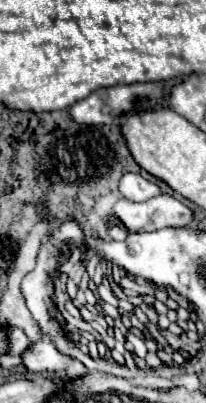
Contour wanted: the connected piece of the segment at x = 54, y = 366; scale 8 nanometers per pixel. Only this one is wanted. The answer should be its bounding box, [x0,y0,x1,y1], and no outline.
[24,340,72,372]

